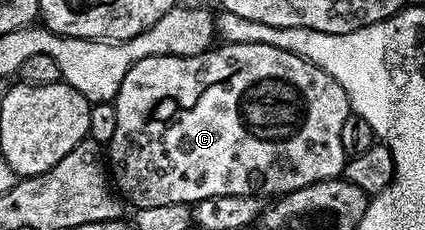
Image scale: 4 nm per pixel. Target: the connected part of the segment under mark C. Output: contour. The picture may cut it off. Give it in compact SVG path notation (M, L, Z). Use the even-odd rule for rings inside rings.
M225 42L220 46L221 48L213 46L207 52L193 56L142 58L142 62L130 66L126 78L122 78L122 86L114 101L118 114L118 130L114 130L114 138L106 145L106 163L119 195L127 203L129 200L132 206L136 208L170 206L171 204L195 206L200 200L222 194L242 194L243 196L259 194L264 198L279 198L285 192L305 188L314 182L335 180L343 173L346 157L342 150L342 122L346 122L350 109L346 90L338 86L336 79L326 74L326 70L322 70L312 61L303 60L298 54L287 52L278 46Z

